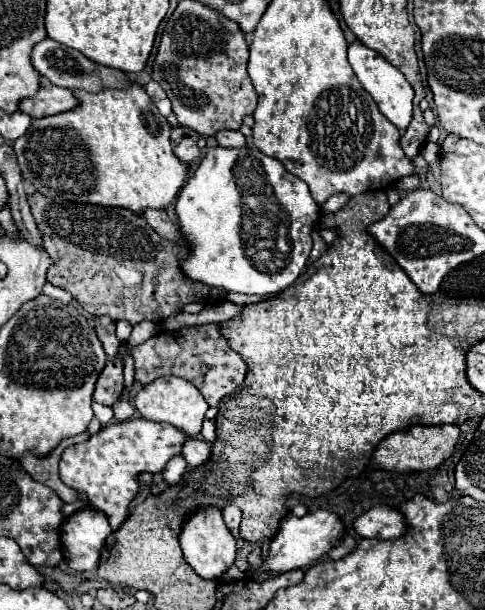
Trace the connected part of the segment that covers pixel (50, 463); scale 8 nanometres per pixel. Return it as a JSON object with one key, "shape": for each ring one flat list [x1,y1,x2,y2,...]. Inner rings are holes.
{"shape":[[85,431,79,435,62,440,46,458,44,456,34,456,34,454,22,454,16,460,24,466,24,470,28,474,32,474,34,480,40,480,42,484,50,486,52,490,56,490,56,494,60,494,60,498,64,502,76,502,78,500,78,492,68,488,60,478,58,478,58,460,60,454,64,452,66,446,72,446,77,443,82,443,88,440,91,435]]}

